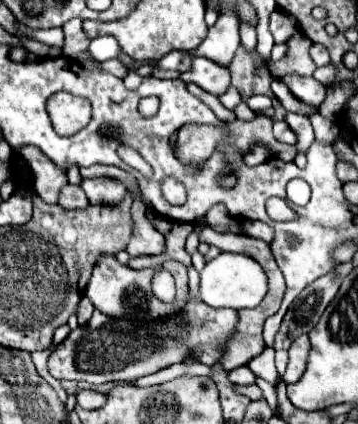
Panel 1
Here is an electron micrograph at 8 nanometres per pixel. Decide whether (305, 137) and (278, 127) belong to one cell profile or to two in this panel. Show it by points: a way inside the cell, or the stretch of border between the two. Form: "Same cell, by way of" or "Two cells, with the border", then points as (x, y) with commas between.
Two cells, with the border (285, 120), (286, 123), (288, 123), (288, 125), (290, 126), (290, 129), (292, 129), (292, 131), (296, 134), (297, 141), (295, 145)

